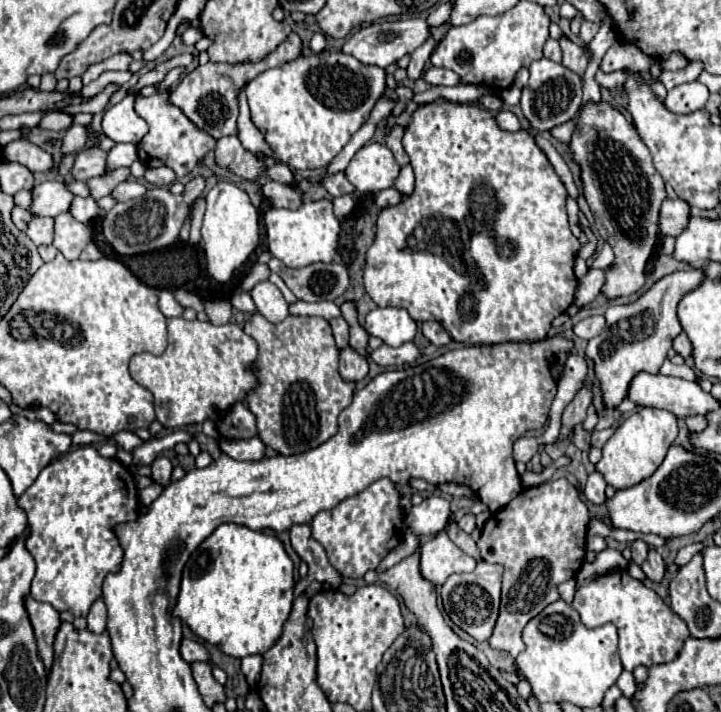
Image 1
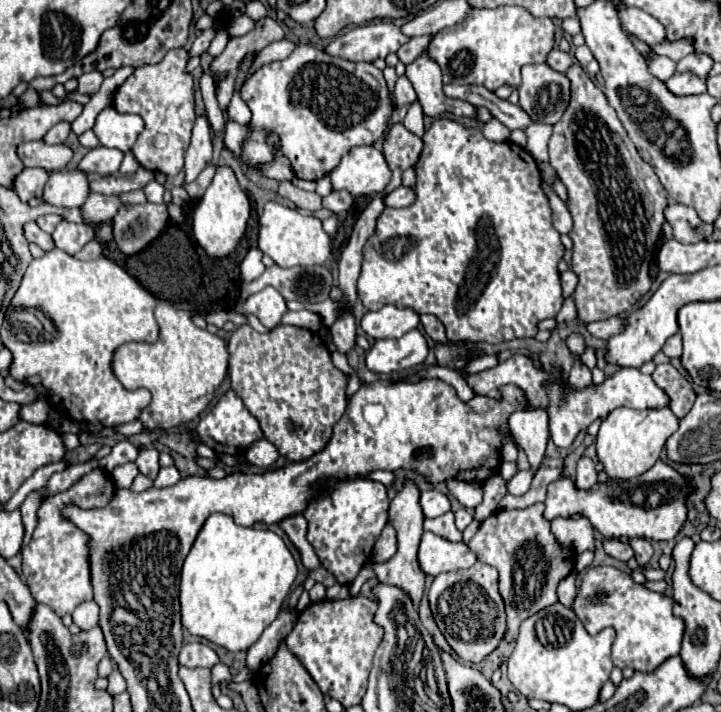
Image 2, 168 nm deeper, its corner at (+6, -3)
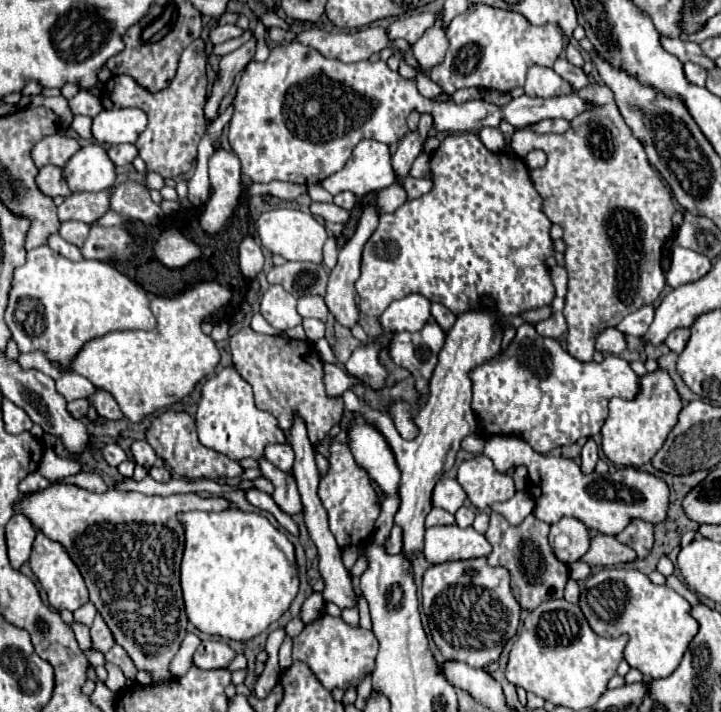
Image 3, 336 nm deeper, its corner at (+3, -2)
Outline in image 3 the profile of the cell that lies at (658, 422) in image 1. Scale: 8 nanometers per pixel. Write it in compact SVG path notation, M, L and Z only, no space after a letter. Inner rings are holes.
M657 367L651 373L639 377L639 395L627 401L621 397L611 399L609 417L601 429L603 453L615 465L643 465L653 459L659 447L665 443L669 431L677 423L677 415L681 411L681 395L675 389L675 383L667 369Z

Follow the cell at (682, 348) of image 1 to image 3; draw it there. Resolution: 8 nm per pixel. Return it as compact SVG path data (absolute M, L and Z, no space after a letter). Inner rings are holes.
M681 327L681 329L671 331L671 335L665 339L667 347L669 347L671 351L675 351L675 353L681 353L681 351L685 349L687 341L689 341L689 329L687 329L687 327Z

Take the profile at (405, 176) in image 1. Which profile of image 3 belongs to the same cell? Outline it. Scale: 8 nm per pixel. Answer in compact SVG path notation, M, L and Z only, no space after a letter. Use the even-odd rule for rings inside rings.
M421 153L421 155L415 159L413 167L411 167L411 175L413 175L413 177L427 177L429 171L431 171L431 169L429 169L429 155Z

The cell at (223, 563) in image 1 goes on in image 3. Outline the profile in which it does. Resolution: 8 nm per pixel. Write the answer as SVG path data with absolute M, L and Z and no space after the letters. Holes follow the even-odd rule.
M223 509L223 511L187 511L179 513L185 527L185 549L181 561L181 589L189 621L207 635L221 639L247 641L263 633L275 623L291 605L299 589L299 571L295 565L295 551L283 531L273 527L263 515Z

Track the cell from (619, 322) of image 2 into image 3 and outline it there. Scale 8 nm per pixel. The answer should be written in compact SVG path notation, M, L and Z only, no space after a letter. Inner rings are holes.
M647 305L647 307L641 307L639 311L627 315L619 325L617 329L627 333L627 335L645 335L651 321L653 321L653 315L655 315L655 307L653 305Z

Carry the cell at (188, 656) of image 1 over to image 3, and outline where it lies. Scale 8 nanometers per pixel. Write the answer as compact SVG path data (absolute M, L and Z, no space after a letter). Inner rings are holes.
M209 639L209 641L201 641L201 645L193 655L193 663L199 669L225 669L235 655L237 653L225 641Z

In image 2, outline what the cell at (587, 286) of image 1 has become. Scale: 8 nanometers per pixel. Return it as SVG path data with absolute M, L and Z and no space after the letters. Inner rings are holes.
M568 296L568 298L564 300L564 306L562 306L562 310L558 312L556 320L562 324L562 322L574 320L574 318L576 318L576 304L574 304L574 298L572 298L572 296Z

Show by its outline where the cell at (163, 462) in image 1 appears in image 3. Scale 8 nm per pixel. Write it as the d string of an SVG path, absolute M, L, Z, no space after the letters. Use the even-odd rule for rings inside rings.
M133 441L131 453L133 453L133 461L137 465L143 465L145 469L151 469L153 463L157 461L157 455L155 455L153 447L147 441Z

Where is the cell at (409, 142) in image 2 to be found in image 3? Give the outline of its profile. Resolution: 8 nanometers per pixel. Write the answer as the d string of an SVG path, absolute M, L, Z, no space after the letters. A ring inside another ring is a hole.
M397 181L395 185L383 189L377 197L377 203L379 203L379 209L381 211L389 211L389 209L399 209L403 203L407 201L407 193L405 189L401 187L401 181Z

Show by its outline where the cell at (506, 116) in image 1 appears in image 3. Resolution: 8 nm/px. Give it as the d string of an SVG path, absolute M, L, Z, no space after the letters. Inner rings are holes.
M483 127L483 129L479 131L479 139L481 139L481 143L483 143L489 151L501 153L501 151L505 149L505 139L503 139L501 131L495 129L495 127Z

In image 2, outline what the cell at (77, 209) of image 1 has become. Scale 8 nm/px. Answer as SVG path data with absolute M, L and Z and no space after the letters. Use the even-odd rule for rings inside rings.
M90 194L88 200L82 204L82 216L86 224L102 224L112 220L116 210L122 206L118 196L102 196L102 194Z

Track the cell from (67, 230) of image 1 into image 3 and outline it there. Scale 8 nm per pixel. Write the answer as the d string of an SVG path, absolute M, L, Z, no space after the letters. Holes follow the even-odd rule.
M67 221L67 223L61 225L59 235L61 235L65 241L69 241L69 243L73 243L73 245L77 245L77 247L83 247L83 243L85 243L85 239L87 239L87 235L89 235L89 225L79 223L79 221Z

